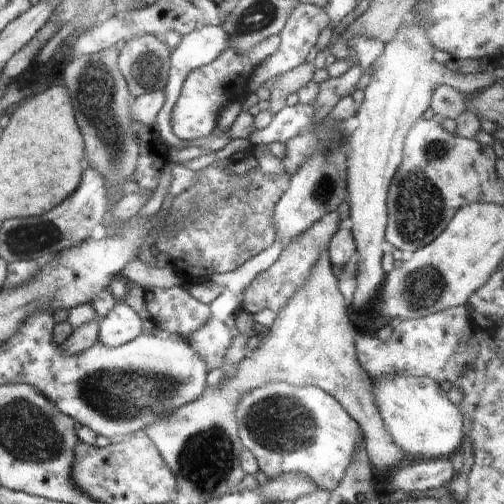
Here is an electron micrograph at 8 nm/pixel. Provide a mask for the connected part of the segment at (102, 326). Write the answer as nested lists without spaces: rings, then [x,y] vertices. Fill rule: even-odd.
[[[119,301],[98,324],[98,340],[110,348],[118,348],[142,333],[142,319],[124,301]]]

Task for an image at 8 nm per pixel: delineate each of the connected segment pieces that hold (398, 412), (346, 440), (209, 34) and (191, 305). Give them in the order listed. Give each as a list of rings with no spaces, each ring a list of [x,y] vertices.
[[[372,375],[370,390],[394,444],[410,458],[440,459],[452,457],[461,447],[463,418],[440,385],[427,376]]]
[[[270,382],[242,394],[235,414],[238,436],[244,449],[250,450],[256,458],[259,470],[274,480],[282,474],[306,474],[317,489],[332,492],[344,478],[352,464],[358,446],[365,448],[366,438],[358,422],[342,408],[342,405],[324,389],[316,386],[290,386],[287,382]]]
[[[221,25],[214,26],[204,26],[202,30],[193,30],[182,36],[178,46],[170,52],[170,76],[168,76],[168,82],[164,87],[164,104],[158,112],[157,120],[155,122],[155,127],[158,129],[158,132],[161,134],[162,140],[167,144],[168,148],[188,148],[190,144],[188,142],[183,142],[180,138],[176,138],[171,128],[172,120],[172,109],[178,96],[180,96],[180,91],[182,85],[188,74],[201,66],[210,64],[213,60],[216,60],[222,52],[232,49],[232,44],[230,44],[230,32],[226,32],[226,28]]]
[[[184,287],[144,290],[144,302],[150,318],[160,333],[190,338],[210,318],[210,308],[198,301]]]

